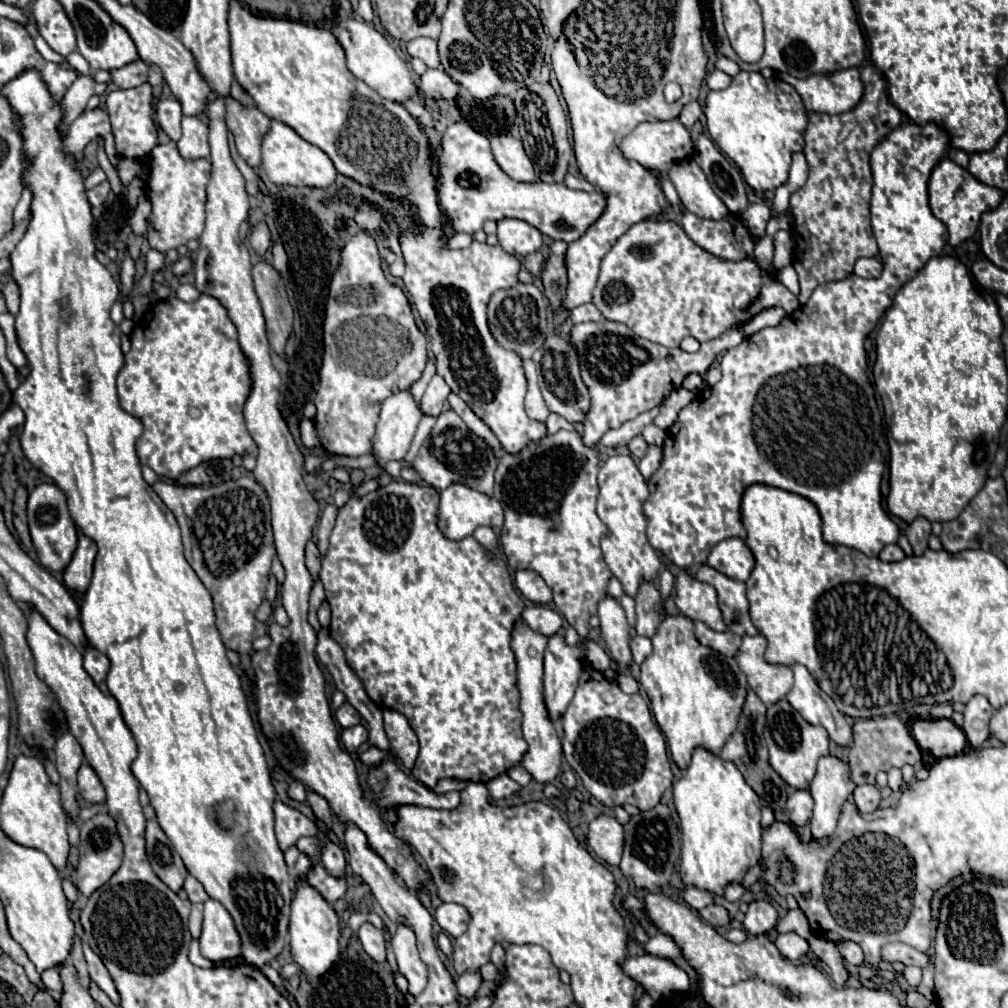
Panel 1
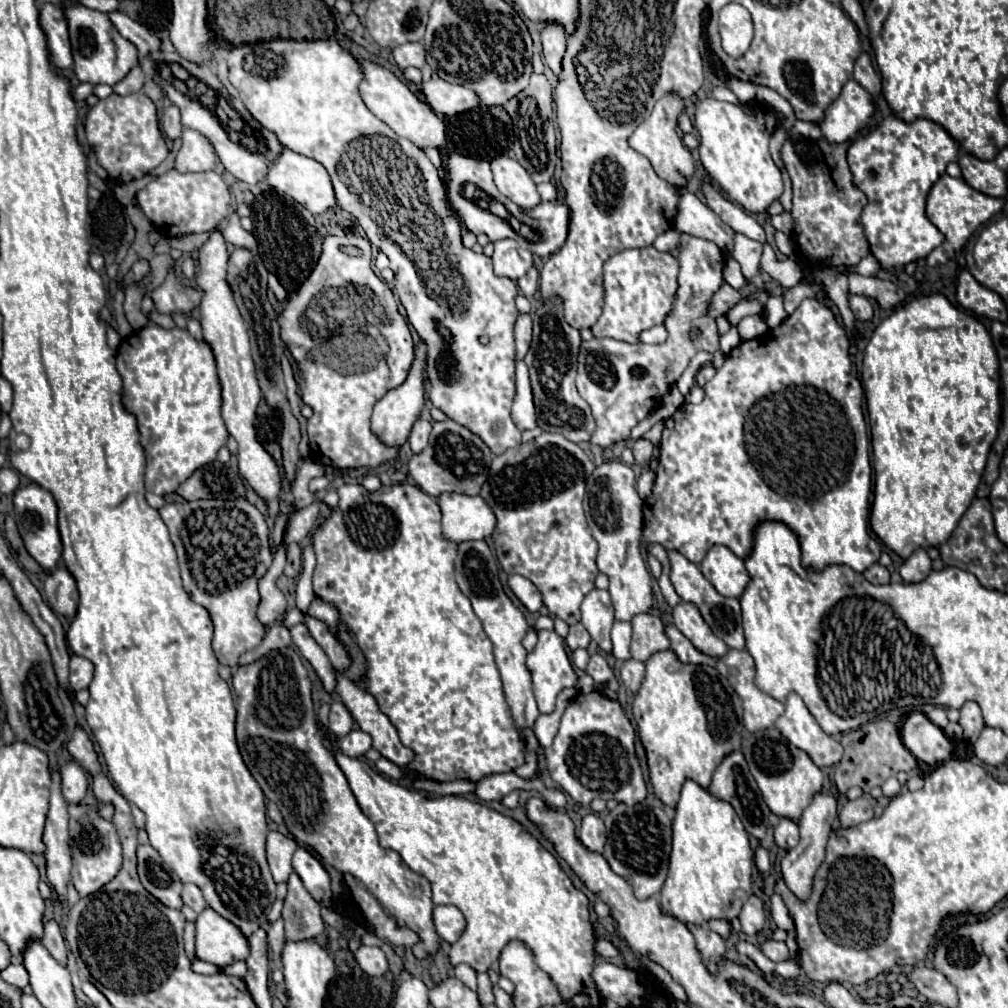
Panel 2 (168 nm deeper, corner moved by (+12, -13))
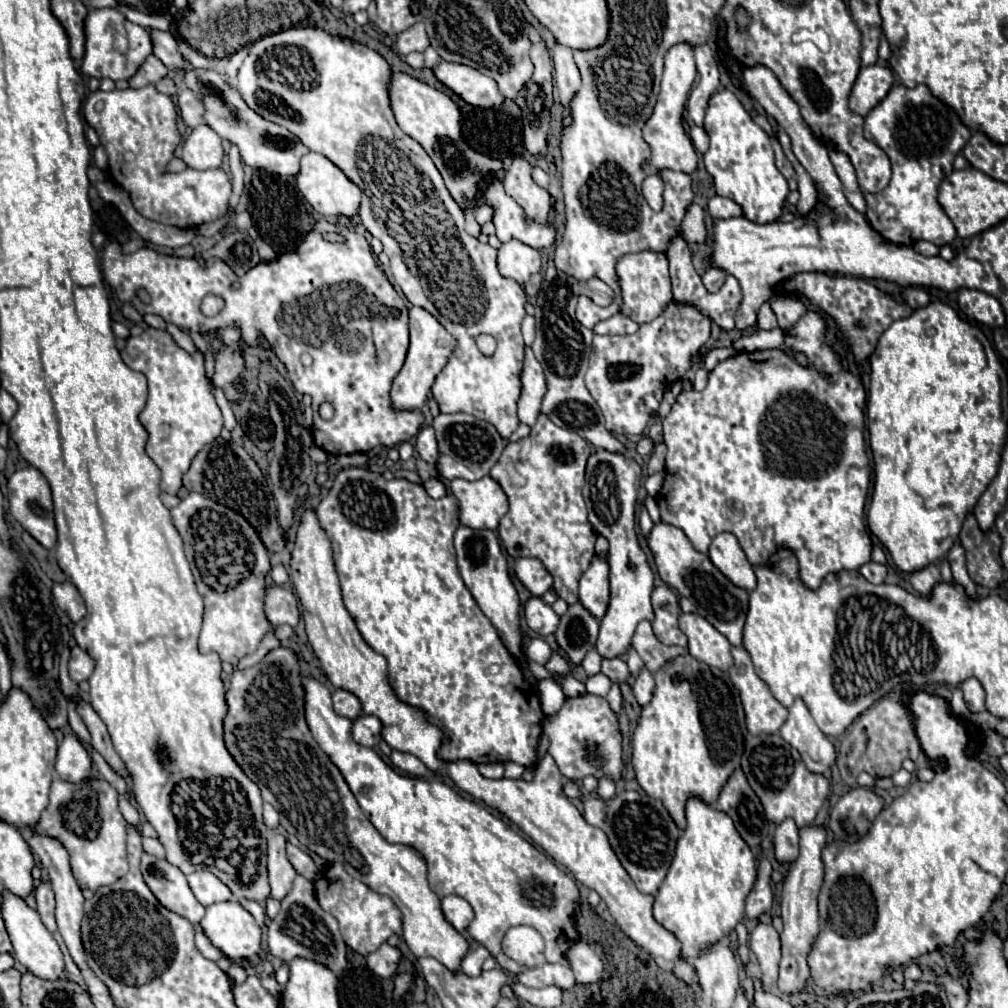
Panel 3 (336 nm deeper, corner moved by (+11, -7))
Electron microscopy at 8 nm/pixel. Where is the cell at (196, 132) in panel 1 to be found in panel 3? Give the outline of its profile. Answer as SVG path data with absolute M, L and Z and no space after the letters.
M207 125L195 127L183 143L181 159L191 169L217 169L223 157L225 153L221 147L221 137Z

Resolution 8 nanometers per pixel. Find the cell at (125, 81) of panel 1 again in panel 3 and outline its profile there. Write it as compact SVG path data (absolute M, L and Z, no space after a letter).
M149 55L143 65L137 69L137 73L129 79L129 87L139 89L145 87L149 83L157 83L159 79L163 79L169 73L169 69L165 65L161 65L161 61L157 61L157 57Z

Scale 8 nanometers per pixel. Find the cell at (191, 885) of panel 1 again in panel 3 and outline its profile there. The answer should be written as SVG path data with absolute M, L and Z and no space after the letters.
M195 871L195 873L187 875L187 881L189 881L189 887L191 887L193 895L197 897L197 901L205 907L211 903L231 899L229 887L221 885L221 881L217 881L217 877L209 871Z

